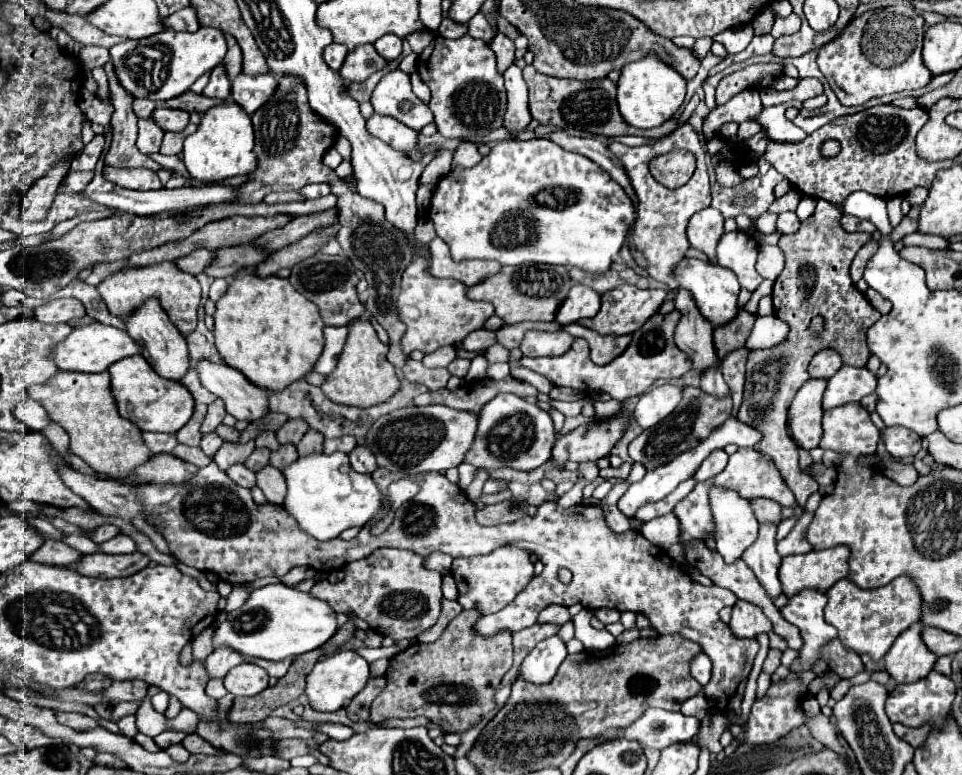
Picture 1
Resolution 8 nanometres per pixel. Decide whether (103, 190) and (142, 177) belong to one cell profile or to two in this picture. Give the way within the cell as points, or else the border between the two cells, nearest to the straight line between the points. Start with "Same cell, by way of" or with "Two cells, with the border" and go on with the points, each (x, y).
Two cells, with the border (101, 171), (108, 182), (113, 182), (122, 188), (130, 190), (161, 190), (164, 186)

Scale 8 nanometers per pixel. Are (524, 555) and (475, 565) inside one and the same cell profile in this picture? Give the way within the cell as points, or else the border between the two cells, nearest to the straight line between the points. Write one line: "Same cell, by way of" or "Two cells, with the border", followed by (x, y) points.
Same cell, by way of (504, 573)

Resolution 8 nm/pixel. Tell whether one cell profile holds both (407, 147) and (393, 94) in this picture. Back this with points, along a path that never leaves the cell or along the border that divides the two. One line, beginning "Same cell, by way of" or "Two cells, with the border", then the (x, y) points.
Two cells, with the border (375, 113), (391, 116), (398, 120), (398, 122), (402, 122), (402, 124), (419, 131)

